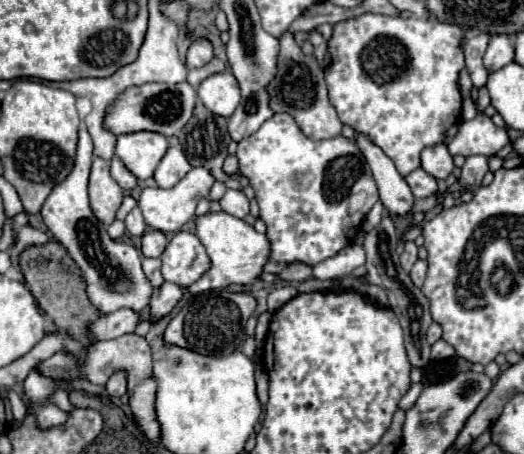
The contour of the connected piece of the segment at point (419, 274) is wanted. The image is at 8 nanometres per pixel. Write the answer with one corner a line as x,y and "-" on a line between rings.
418,259
416,263
414,263
414,267
412,267
412,271
410,271
410,277
412,277
412,281
414,281
414,285
416,287
422,287
422,283
424,283
424,279
426,279
426,261
422,261
422,259

